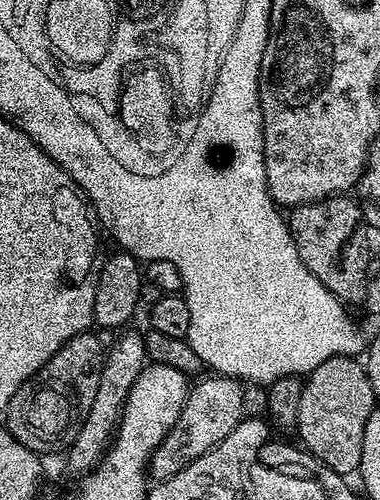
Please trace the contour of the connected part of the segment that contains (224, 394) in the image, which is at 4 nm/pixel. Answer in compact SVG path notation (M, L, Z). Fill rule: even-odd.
M202 377L202 382L190 389L179 420L175 420L159 448L155 448L153 459L149 462L149 470L152 477L154 474L154 479L164 480L183 472L183 468L187 468L192 462L199 460L199 456L213 450L224 438L231 436L232 430L243 419L246 387L235 378L208 377Z

